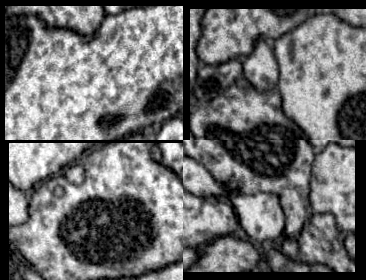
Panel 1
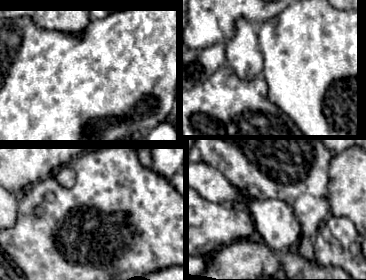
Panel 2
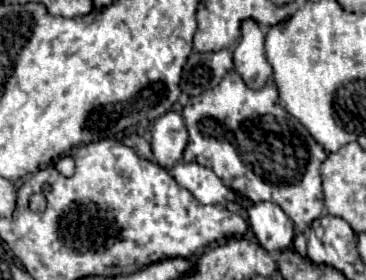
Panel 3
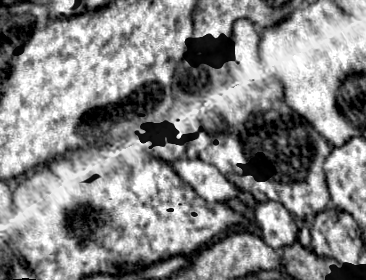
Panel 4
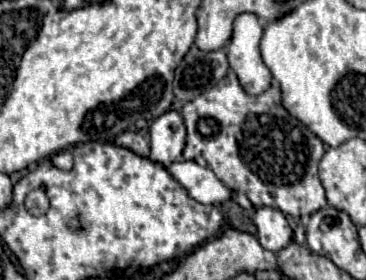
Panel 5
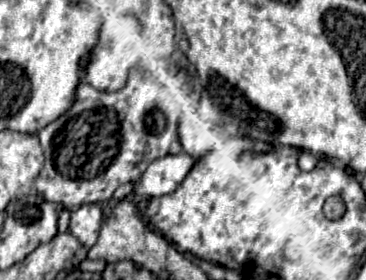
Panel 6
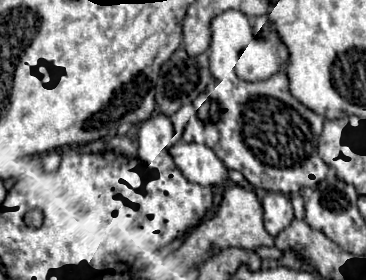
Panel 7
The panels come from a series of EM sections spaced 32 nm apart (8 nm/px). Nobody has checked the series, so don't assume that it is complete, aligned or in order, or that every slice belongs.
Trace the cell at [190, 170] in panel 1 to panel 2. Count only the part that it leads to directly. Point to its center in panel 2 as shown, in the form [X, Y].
[215, 188]

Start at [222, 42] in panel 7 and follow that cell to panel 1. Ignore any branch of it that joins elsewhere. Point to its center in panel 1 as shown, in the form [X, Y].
[260, 70]

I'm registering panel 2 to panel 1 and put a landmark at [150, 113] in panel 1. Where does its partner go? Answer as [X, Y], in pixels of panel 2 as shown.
[139, 119]

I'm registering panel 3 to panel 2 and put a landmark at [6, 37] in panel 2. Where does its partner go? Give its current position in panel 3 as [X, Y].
[13, 26]

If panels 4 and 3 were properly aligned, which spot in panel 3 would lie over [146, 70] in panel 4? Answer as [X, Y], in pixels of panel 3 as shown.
[150, 67]

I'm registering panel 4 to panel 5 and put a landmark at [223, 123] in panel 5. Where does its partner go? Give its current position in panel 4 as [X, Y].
[226, 118]

